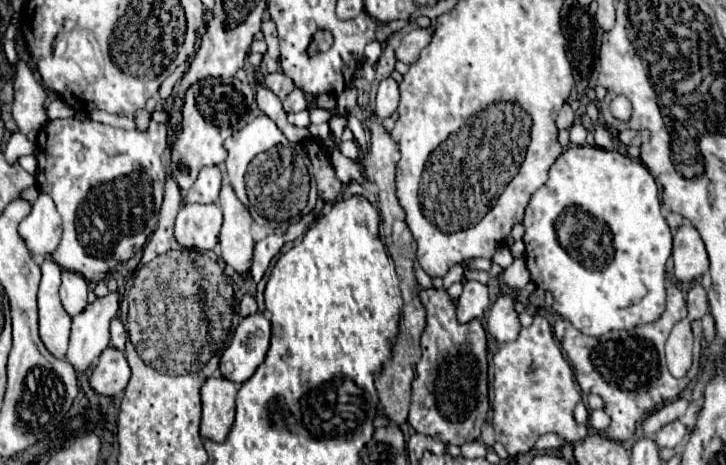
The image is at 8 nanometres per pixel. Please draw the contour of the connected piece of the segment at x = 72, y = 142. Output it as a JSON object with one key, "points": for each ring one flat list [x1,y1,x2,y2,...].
{"points":[[74,118,50,120,36,140,36,158,38,174,36,184,40,190,48,192,54,200,62,222,64,234,60,246,54,250,54,262,66,270,80,272,86,280,102,280,108,274,108,260,114,258,114,264,120,264,136,252,136,246,142,246,146,238,154,232,158,222,158,212,164,198,166,172,162,166,162,152,168,146,168,126,150,120,148,128,142,132,112,128,102,122,78,122]]}

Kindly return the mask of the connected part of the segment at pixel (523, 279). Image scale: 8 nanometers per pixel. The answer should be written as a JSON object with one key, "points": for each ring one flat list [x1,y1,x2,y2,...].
{"points":[[516,258,512,262,512,266,508,266,504,270,504,280,506,280,508,286,518,288,518,290,524,288,530,282,530,272,528,272,528,268,524,264,524,258]]}

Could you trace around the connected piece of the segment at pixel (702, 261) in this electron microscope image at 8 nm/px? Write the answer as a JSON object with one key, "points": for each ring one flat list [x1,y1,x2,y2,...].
{"points":[[686,222,674,232,674,276,680,282,692,282,708,270,708,254,700,232,694,224]]}

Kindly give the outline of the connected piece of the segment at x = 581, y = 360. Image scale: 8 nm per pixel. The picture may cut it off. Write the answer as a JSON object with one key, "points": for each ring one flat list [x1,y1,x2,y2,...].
{"points":[[668,286,668,302,664,314,644,326,636,326,630,330,620,330,618,336,586,336,572,326,570,320,558,318,554,324,554,334,560,340,564,352,568,354,574,370,576,380,586,394,598,394,604,400,604,412,612,418,612,424,604,432,610,440,628,440,636,432,636,424,642,422,646,412,656,410,666,400,676,398,698,374,698,358,700,358,700,340,702,340,702,324,700,320,692,322,694,332,698,332,698,356,694,356,694,368,688,376,676,380,666,366,664,344,672,330,672,326,686,316,686,300,676,286]]}

